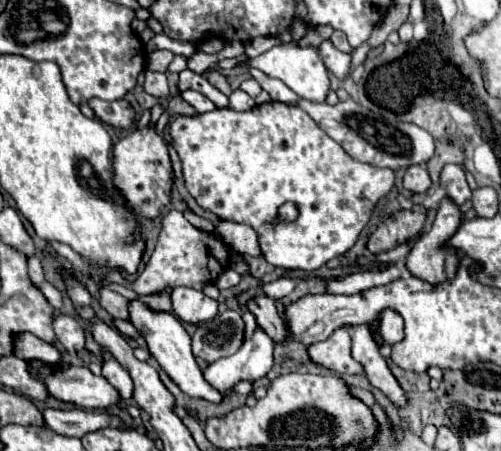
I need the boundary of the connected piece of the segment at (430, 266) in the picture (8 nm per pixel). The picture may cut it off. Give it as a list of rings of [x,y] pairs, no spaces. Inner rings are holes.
[[[444,196],[440,202],[440,208],[436,212],[436,218],[430,226],[430,232],[420,236],[420,240],[414,244],[414,248],[408,256],[406,266],[414,276],[418,276],[430,284],[438,284],[438,282],[450,280],[456,274],[460,256],[456,256],[456,252],[452,252],[452,248],[448,248],[448,240],[452,238],[452,232],[456,232],[456,228],[460,228],[460,220],[462,220],[460,208],[456,204],[452,204],[452,200],[448,200],[448,196]]]

